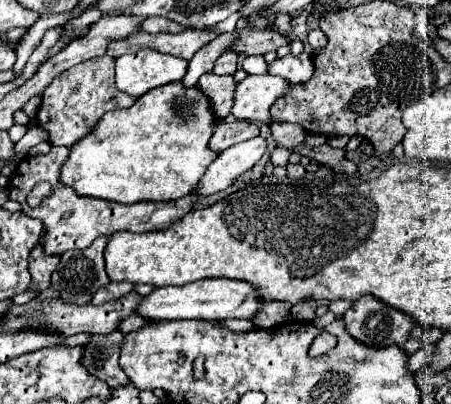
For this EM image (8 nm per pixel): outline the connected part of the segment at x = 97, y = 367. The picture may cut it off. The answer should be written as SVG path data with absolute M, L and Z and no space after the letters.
M121 330L111 332L109 336L97 334L91 338L89 344L85 344L85 366L87 370L105 380L111 388L121 388L121 384L131 384L129 376L119 366L121 356L121 344L125 334Z

